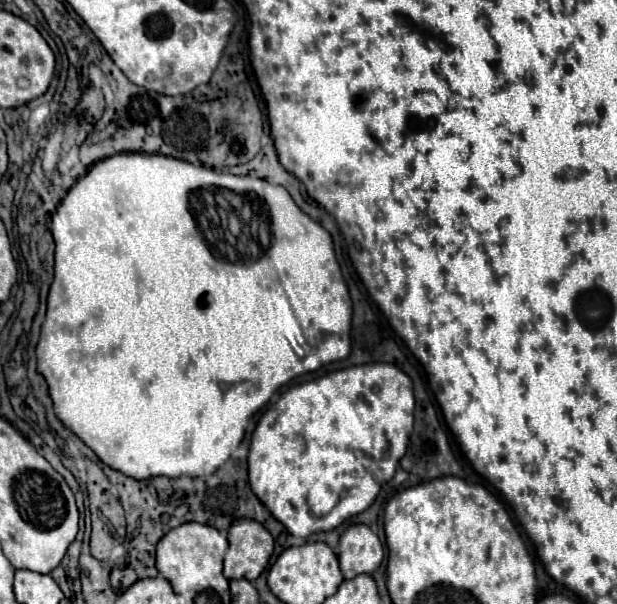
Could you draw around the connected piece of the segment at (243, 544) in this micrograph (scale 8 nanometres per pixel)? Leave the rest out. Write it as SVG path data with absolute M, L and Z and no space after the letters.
M233 521L233 525L229 527L227 533L227 541L229 541L229 549L225 553L225 563L223 563L223 571L225 577L235 577L235 579L249 579L255 581L261 571L265 569L271 553L273 553L273 537L271 533L259 523L259 521Z

